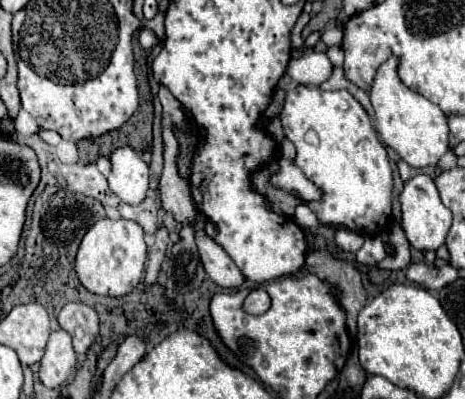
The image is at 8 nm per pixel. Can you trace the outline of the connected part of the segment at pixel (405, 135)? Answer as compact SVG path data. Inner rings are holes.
M388 57L376 71L374 83L370 87L370 101L374 107L374 129L382 143L396 149L396 153L412 167L426 167L436 165L438 159L448 151L448 123L444 111L424 99L422 95L408 89L398 77L398 57Z

